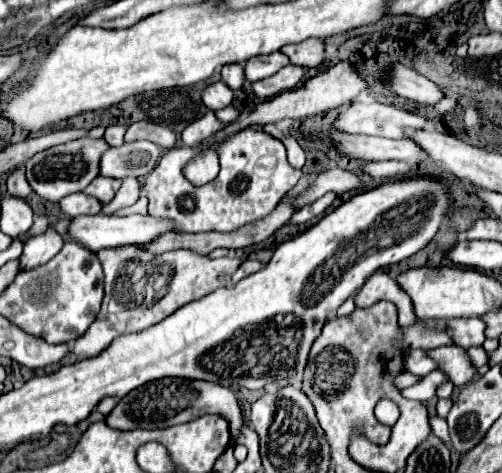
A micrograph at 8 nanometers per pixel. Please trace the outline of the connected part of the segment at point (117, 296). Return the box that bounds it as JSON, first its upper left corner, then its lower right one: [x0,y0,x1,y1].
[72,245,238,357]

